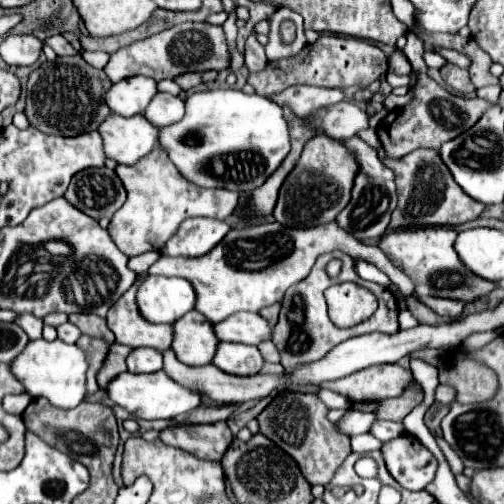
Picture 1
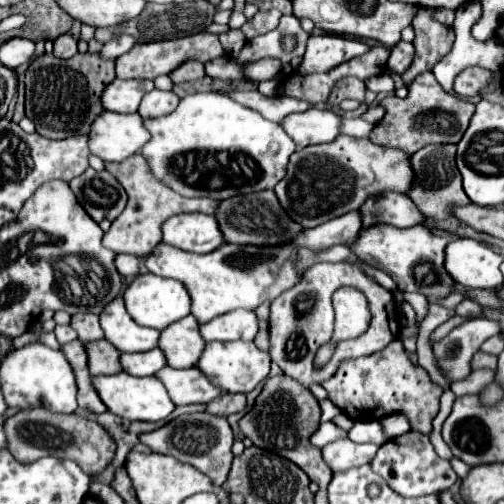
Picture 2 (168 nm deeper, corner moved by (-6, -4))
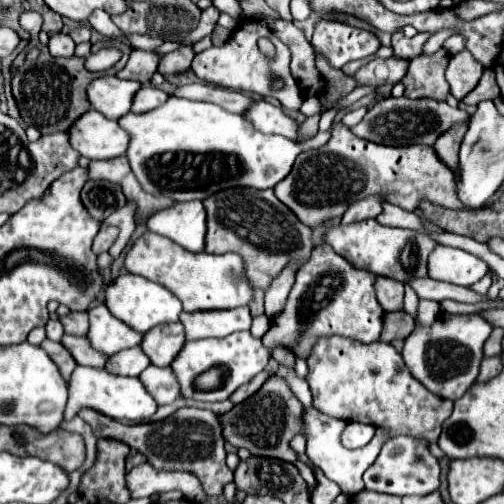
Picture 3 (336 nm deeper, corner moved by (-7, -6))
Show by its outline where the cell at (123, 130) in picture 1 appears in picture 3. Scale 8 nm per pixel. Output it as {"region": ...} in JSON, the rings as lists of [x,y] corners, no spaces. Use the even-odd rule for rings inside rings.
{"region":[[[88,110],[68,134],[72,148],[90,160],[124,156],[130,144],[130,134],[116,120],[108,120],[96,110]]]}

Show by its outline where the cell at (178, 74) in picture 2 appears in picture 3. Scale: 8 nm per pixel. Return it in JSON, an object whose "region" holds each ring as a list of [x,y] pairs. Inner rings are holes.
{"region":[[[180,48],[176,52],[168,52],[162,56],[158,72],[162,76],[176,76],[176,74],[188,72],[192,68],[192,60],[194,60],[192,48]]]}

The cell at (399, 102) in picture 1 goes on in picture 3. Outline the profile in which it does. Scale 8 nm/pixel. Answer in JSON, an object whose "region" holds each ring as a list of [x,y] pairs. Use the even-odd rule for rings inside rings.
{"region":[[[361,107],[361,108],[353,110],[353,111],[349,111],[345,114],[345,116],[341,120],[341,122],[345,126],[351,128],[362,121],[362,119],[366,115],[367,111],[368,110],[364,107]]]}

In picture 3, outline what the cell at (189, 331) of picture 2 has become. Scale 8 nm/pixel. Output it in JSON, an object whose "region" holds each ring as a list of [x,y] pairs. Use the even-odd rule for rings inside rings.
{"region":[[[172,322],[172,324],[156,326],[156,330],[150,330],[148,334],[144,334],[142,348],[146,350],[152,364],[166,368],[174,362],[176,354],[180,354],[184,344],[186,344],[184,326],[180,322],[176,324]]]}

